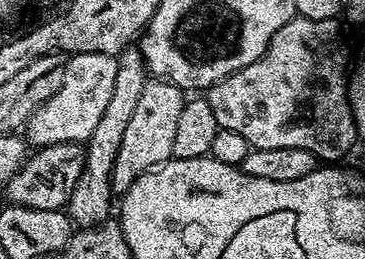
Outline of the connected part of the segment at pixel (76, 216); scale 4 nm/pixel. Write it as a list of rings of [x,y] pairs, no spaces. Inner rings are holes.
[[[139,45],[127,46],[116,58],[118,76],[114,76],[114,96],[106,103],[106,112],[102,112],[102,120],[94,132],[88,137],[84,152],[84,167],[82,176],[78,176],[78,184],[70,196],[66,213],[77,227],[87,228],[98,226],[101,222],[109,221],[114,210],[114,191],[112,189],[112,169],[114,160],[118,156],[118,148],[122,148],[122,136],[134,117],[134,108],[142,97],[142,88],[150,80],[148,67],[144,65],[144,58],[140,55]]]

